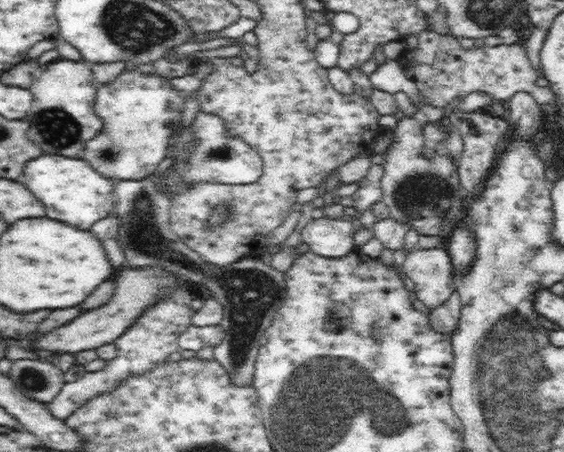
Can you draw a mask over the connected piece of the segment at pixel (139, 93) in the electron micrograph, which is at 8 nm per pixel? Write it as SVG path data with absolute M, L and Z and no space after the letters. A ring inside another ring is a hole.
M125 67L113 83L99 85L95 113L103 122L97 139L85 145L82 159L103 177L114 180L140 180L152 174L167 159L167 124L188 112L183 92L173 88L165 77L144 74Z

